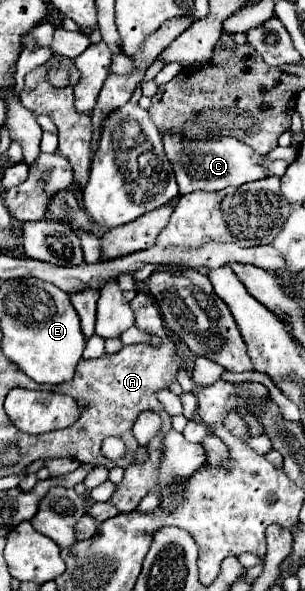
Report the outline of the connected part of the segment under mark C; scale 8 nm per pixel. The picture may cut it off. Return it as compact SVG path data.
M164 135L164 151L174 167L176 181L180 187L180 195L206 189L220 191L224 187L240 187L250 181L258 181L264 177L282 177L286 173L286 161L268 161L264 155L258 155L254 149L246 147L234 137L206 139L206 141L190 141L180 135Z

